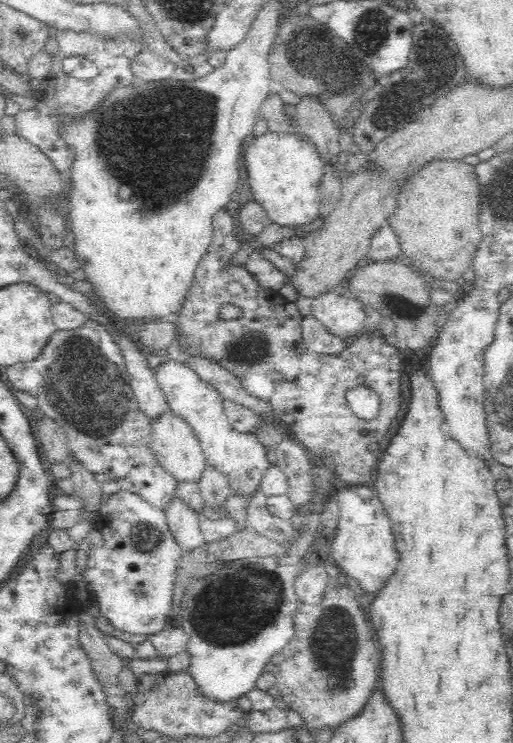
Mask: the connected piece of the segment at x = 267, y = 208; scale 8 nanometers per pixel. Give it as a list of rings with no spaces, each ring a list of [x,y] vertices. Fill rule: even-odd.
[[[264,133],[244,146],[248,189],[269,224],[286,230],[302,230],[323,214],[320,209],[320,178],[327,171],[312,143],[290,134]]]

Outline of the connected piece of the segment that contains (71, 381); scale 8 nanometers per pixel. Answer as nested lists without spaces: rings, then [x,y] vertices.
[[[89,319],[84,326],[80,326],[80,328],[76,328],[76,330],[56,330],[54,336],[50,338],[48,344],[44,347],[44,350],[40,352],[40,356],[36,358],[34,362],[14,364],[14,366],[7,368],[4,379],[14,392],[22,390],[24,391],[24,394],[31,394],[38,399],[39,409],[44,412],[47,418],[52,419],[64,431],[67,442],[69,443],[71,458],[76,466],[83,468],[86,472],[89,472],[92,475],[104,474],[107,480],[116,480],[120,489],[133,492],[154,508],[165,511],[167,507],[171,506],[173,500],[177,498],[176,490],[178,484],[170,475],[166,474],[166,472],[161,469],[161,466],[156,462],[156,459],[152,454],[152,424],[138,407],[137,401],[135,400],[135,394],[132,390],[132,385],[130,384],[128,377],[125,375],[126,370],[127,360],[126,357],[124,357],[123,348],[116,343],[116,339],[114,339],[112,332],[108,331],[106,326]]]

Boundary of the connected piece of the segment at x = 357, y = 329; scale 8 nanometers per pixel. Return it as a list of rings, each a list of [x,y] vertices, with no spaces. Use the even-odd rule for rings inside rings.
[[[331,290],[311,298],[311,313],[330,333],[342,339],[361,334],[366,320],[366,308],[357,298]]]

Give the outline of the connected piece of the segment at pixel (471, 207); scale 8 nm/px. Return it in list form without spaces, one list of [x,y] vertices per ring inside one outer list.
[[[463,160],[433,163],[402,186],[398,208],[388,222],[396,231],[403,254],[423,274],[453,282],[474,264],[484,240],[480,188],[476,167]]]

